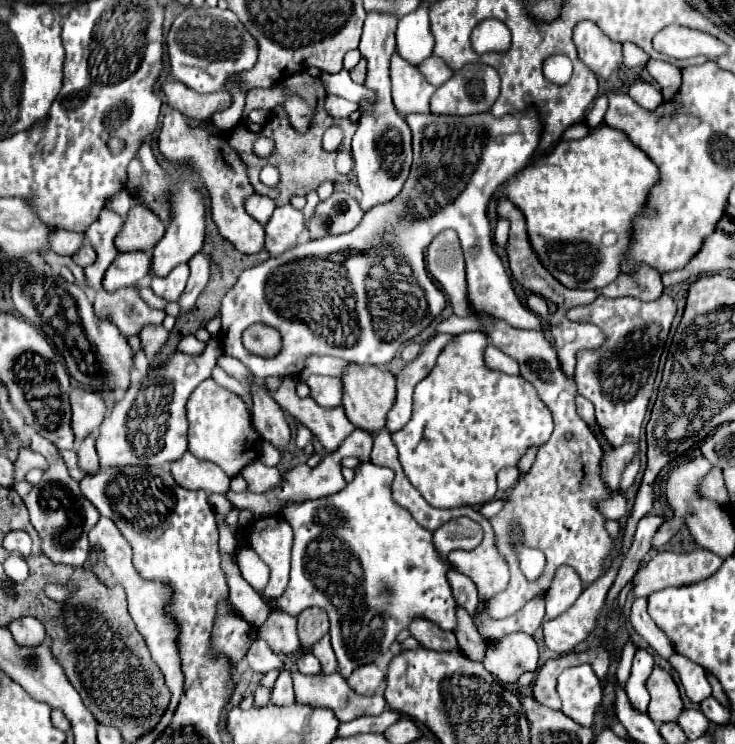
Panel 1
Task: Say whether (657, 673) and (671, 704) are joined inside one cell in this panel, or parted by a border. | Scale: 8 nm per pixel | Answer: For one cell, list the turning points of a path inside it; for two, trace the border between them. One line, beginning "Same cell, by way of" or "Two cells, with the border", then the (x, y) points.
Same cell, by way of (663, 689)

